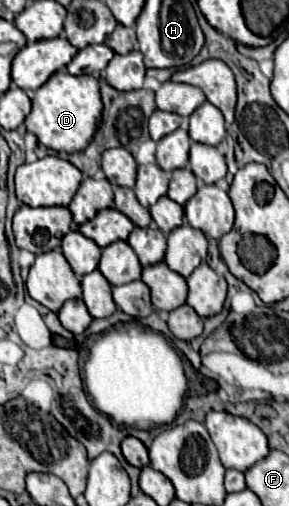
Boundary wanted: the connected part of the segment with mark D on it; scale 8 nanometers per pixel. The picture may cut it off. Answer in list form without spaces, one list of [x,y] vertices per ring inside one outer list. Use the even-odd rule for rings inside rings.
[[[56,71],[40,89],[34,91],[32,111],[24,125],[48,149],[54,149],[56,153],[76,153],[84,151],[92,141],[100,115],[102,101],[98,81],[92,75],[74,77],[68,71]]]

